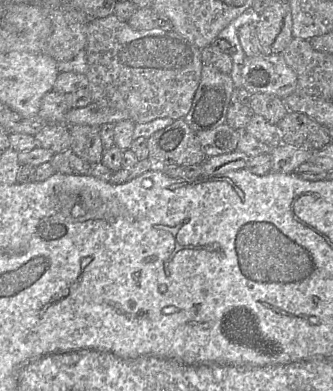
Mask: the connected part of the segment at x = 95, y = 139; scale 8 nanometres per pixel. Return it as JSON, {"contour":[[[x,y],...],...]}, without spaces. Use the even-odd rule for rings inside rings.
{"contour":[[[70,126],[71,149],[92,165],[100,163],[104,152],[100,136],[101,126]]]}

